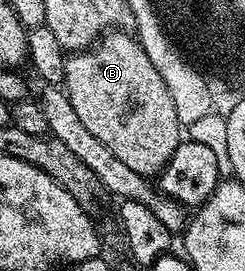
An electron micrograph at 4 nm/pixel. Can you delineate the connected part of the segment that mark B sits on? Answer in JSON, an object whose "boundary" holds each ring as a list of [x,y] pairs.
{"boundary":[[[110,33],[93,49],[71,54],[65,60],[64,92],[81,124],[111,151],[119,163],[145,177],[157,176],[165,169],[179,145],[180,126],[164,81],[160,81],[160,73],[156,73],[152,61],[148,61],[148,53],[144,53],[137,38],[126,33]]]}

